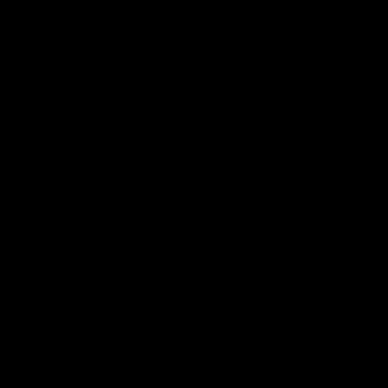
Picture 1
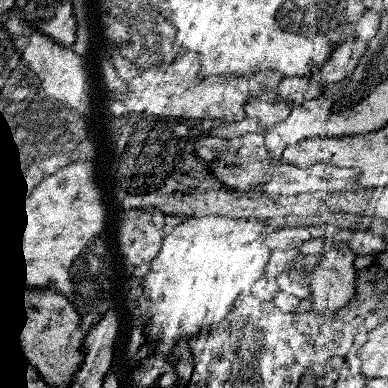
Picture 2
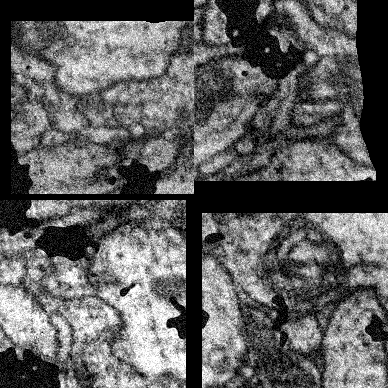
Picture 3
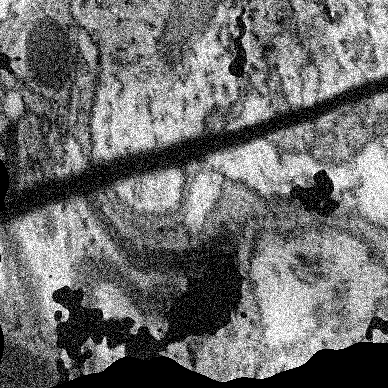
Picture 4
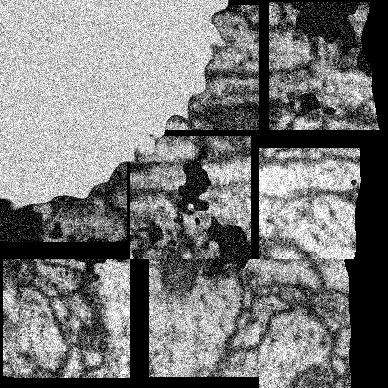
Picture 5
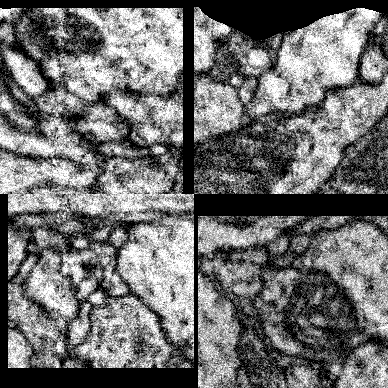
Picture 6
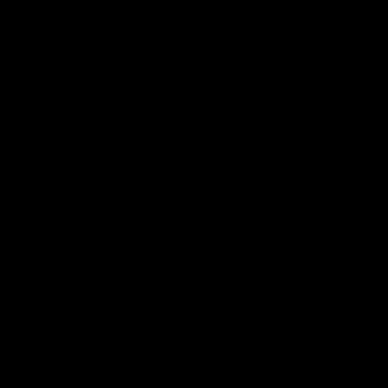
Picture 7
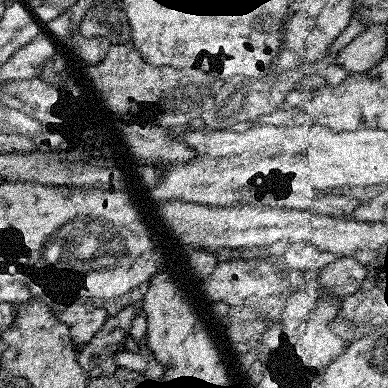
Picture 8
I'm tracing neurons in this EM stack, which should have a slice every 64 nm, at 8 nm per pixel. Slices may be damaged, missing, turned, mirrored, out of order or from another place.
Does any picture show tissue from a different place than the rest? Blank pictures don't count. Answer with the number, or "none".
4

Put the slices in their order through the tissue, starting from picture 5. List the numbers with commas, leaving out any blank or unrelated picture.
5, 8, 3, 6, 2

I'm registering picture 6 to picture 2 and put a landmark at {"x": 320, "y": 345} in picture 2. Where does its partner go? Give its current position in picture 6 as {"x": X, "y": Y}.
{"x": 66, "y": 338}

